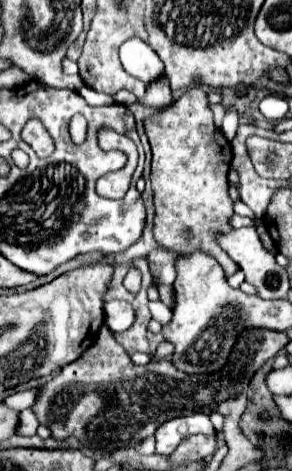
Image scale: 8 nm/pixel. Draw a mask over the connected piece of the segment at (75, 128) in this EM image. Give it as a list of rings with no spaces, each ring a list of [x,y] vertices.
[[[75,115],[71,121],[71,137],[75,143],[85,141],[85,131],[87,131],[87,121],[81,115]]]

